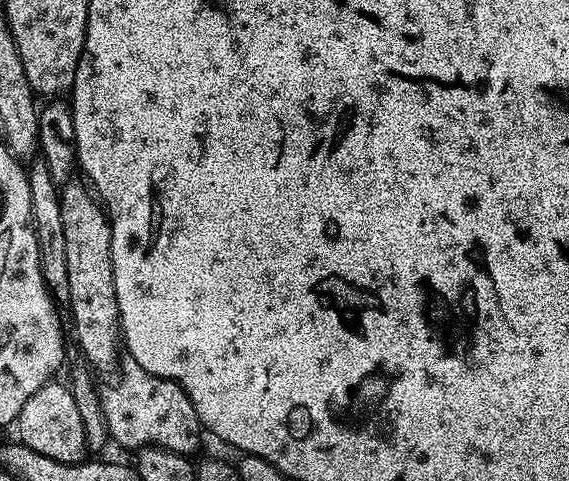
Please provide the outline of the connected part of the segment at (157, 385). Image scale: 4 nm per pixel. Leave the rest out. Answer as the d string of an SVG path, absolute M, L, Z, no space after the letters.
M131 358L119 365L119 376L120 381L113 388L103 389L100 398L109 437L131 450L155 446L192 454L200 444L202 425L182 386L142 370Z

